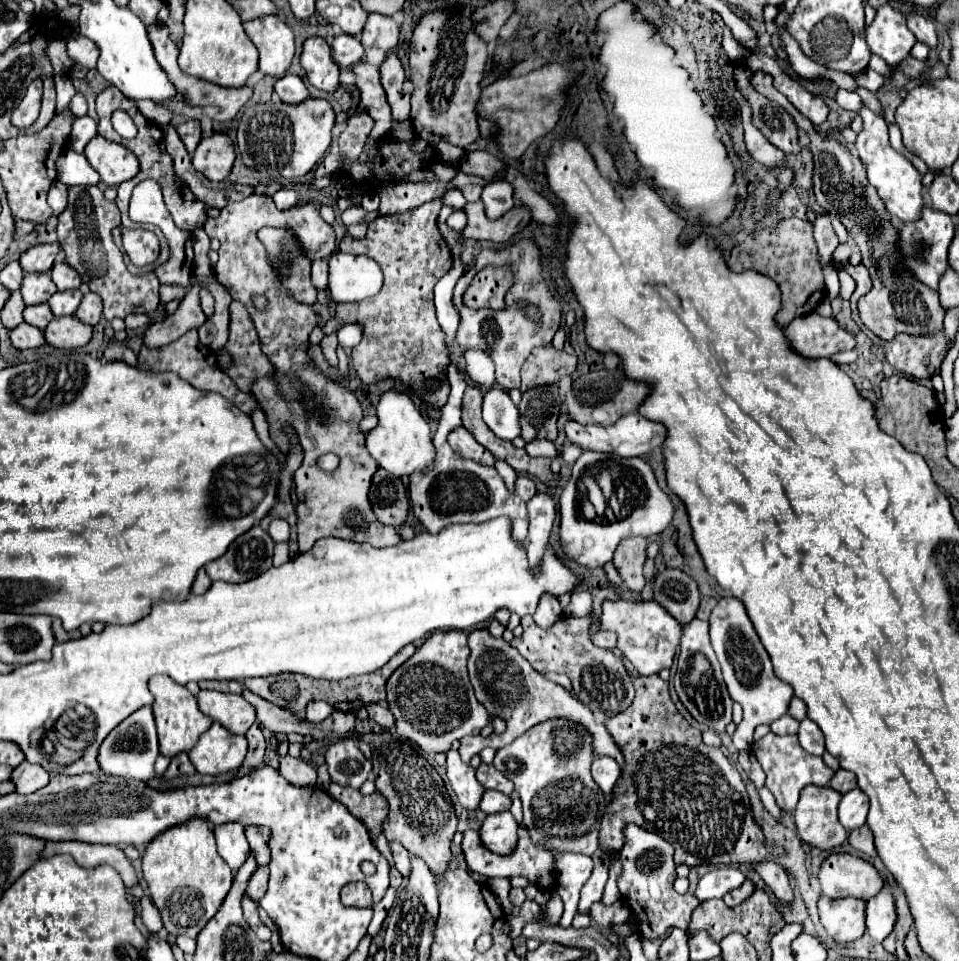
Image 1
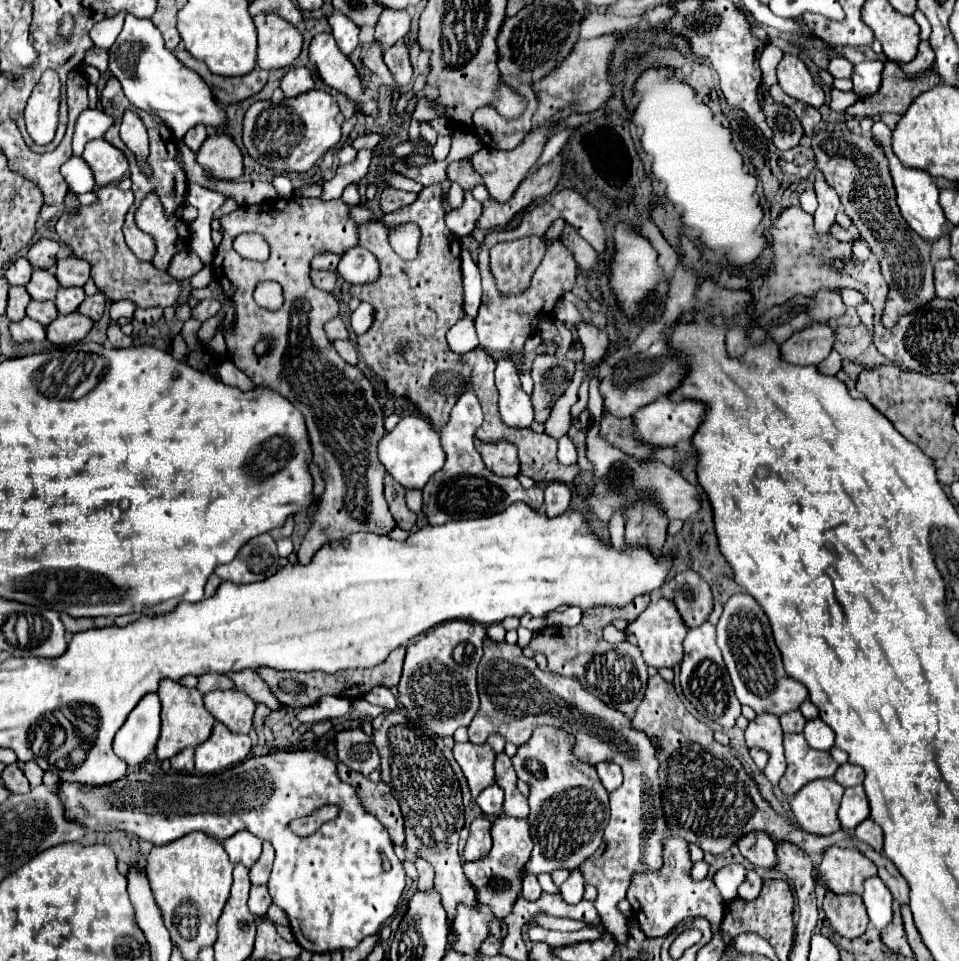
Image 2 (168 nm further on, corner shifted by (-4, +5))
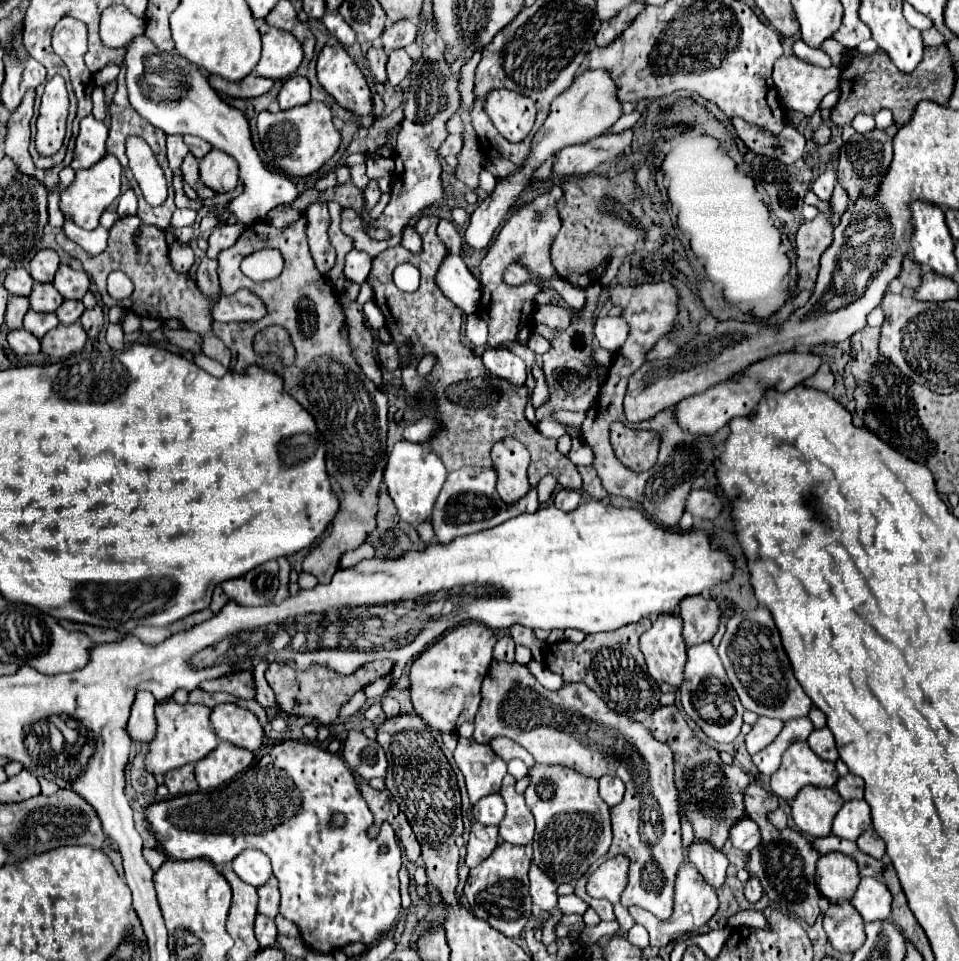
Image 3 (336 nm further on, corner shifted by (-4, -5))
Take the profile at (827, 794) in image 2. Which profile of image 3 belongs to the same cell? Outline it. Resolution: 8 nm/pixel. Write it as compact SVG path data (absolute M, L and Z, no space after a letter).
M806 786L792 800L792 818L802 834L824 838L832 832L832 822L844 800L834 788Z

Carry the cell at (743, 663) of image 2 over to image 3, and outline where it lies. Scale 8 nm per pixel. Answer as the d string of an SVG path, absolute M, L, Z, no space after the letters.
M758 606L754 610L742 610L728 620L726 634L718 648L718 656L746 710L756 712L758 716L778 718L782 722L802 718L810 712L812 700L796 682L790 660L780 642L778 628L772 620L772 614L764 606Z

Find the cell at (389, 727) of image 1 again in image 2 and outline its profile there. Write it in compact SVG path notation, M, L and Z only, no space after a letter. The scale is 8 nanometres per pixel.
M376 686L376 688L372 688L364 698L366 698L368 702L372 702L372 704L378 704L378 706L386 708L386 710L394 710L394 708L396 708L396 696L394 696L392 690L386 688L386 686Z

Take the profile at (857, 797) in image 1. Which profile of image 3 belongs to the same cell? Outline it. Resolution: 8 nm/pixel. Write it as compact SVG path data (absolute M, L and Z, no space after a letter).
M848 800L834 818L832 834L846 840L858 840L858 836L868 826L870 826L870 806L866 804L866 800Z

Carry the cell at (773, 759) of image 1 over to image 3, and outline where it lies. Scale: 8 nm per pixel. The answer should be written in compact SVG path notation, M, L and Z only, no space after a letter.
M794 742L782 756L780 768L772 774L770 788L782 800L794 800L804 786L832 788L838 780L836 766L818 758L806 742Z

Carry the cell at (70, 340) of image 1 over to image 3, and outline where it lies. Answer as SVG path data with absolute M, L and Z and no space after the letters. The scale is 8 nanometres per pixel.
M80 322L64 326L58 324L54 330L50 330L40 342L42 342L42 352L48 354L50 358L66 358L74 352L80 352L86 344L86 334Z

